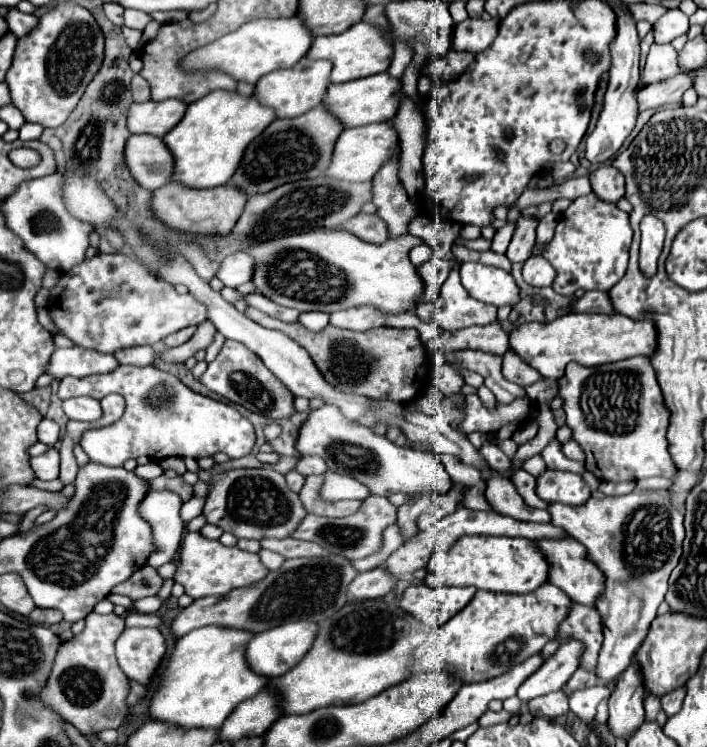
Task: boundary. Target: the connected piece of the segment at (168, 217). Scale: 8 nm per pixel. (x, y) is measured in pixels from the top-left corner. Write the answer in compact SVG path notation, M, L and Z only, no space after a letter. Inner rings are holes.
M170 181L166 183L166 187L154 191L152 207L158 219L162 219L172 229L184 229L202 235L228 235L236 225L238 215L242 215L246 201L248 195L230 183L212 189L192 189L178 181Z

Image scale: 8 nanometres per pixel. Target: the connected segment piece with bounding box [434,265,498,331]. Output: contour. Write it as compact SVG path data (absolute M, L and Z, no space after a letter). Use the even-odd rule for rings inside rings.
M452 265L452 271L444 283L442 295L436 303L434 321L444 331L458 331L462 327L470 325L490 325L498 319L494 305L478 303L474 297L468 295L468 291L460 283L460 275L456 273L456 265Z

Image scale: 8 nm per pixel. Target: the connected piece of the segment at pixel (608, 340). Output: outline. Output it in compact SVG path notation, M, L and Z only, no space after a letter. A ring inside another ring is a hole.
M568 313L552 323L526 323L510 333L510 347L518 351L528 363L546 379L560 379L570 361L580 365L606 365L636 355L652 357L658 347L658 331L652 319L630 319L626 315L592 315Z

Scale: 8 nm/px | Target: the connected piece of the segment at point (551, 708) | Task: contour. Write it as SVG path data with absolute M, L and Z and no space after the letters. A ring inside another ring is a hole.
M558 691L558 693L550 693L546 697L540 697L540 699L534 699L530 703L530 711L536 715L536 717L550 717L550 719L556 719L558 715L564 715L568 711L568 697Z

